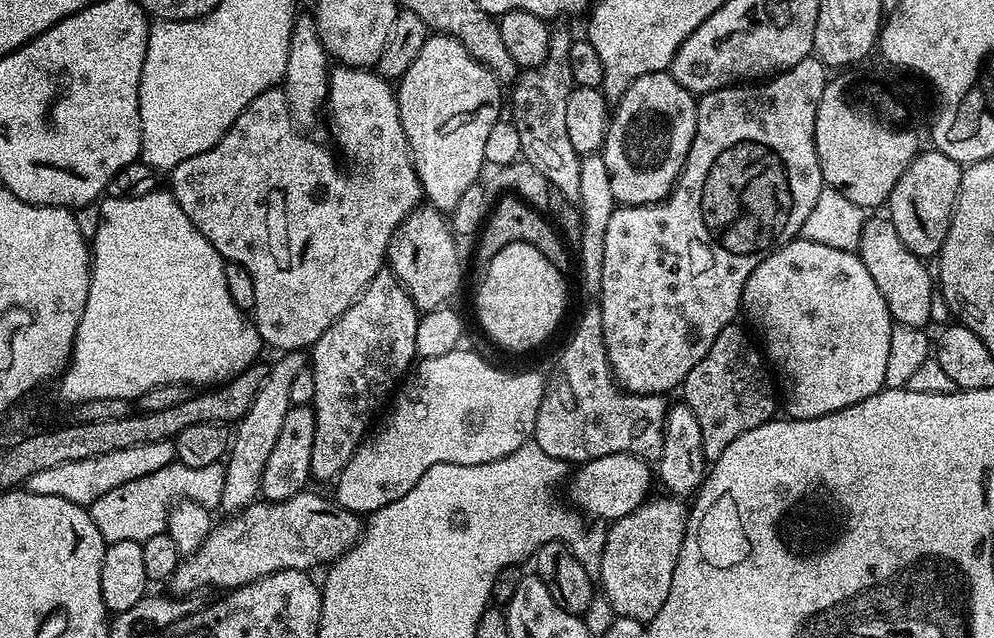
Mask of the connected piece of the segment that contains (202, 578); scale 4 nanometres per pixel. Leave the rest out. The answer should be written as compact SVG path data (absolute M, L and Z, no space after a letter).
M313 490L299 492L289 500L274 500L271 502L253 502L239 512L229 515L228 520L217 523L209 530L208 537L198 546L196 552L181 559L180 565L166 582L166 588L177 598L187 598L193 594L203 593L203 588L220 588L231 590L269 576L278 570L298 570L308 572L319 564L331 565L339 556L344 556L360 541L362 520L355 512L348 512L339 504L319 496Z

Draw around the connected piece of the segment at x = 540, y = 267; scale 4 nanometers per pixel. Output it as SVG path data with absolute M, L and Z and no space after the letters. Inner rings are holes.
M514 242L506 250L498 250L485 268L488 269L476 292L476 316L481 330L508 352L528 352L550 339L568 304L565 273L555 268L542 250L526 242Z

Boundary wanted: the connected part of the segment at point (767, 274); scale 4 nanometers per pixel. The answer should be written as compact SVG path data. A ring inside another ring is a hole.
M803 238L780 245L750 274L744 287L742 312L752 319L753 326L764 339L763 355L778 377L782 408L788 411L785 413L791 419L825 416L846 406L854 406L884 388L894 321L886 306L886 298L882 298L882 290L874 286L870 270L866 270L856 252L838 250Z

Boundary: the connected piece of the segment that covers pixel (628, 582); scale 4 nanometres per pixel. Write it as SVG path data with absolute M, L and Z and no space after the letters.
M649 499L638 510L607 525L606 550L602 550L602 566L598 584L608 600L609 609L617 617L653 620L662 610L674 582L674 570L678 556L688 533L689 509L679 499Z

